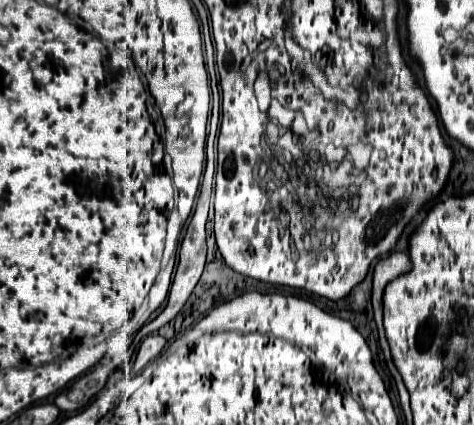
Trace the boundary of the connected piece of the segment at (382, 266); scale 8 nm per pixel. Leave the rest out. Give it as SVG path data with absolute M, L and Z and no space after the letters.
M392 252L388 258L384 258L376 264L374 284L372 284L374 314L382 314L382 296L384 296L386 284L406 272L410 272L410 256L404 252Z

